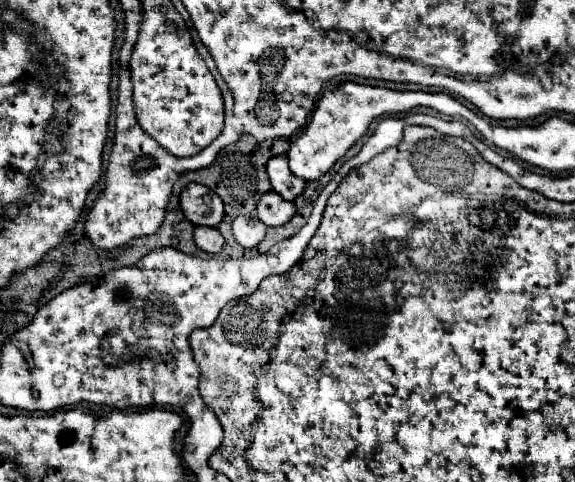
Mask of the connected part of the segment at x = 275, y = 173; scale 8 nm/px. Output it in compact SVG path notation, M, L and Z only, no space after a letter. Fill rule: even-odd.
M287 154L273 156L267 164L267 174L273 184L273 190L285 198L285 200L295 200L303 190L305 190L305 180L297 178L289 166L287 166Z

